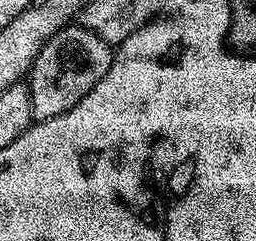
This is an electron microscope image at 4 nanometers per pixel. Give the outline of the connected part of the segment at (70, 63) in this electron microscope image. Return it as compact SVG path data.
M67 25L59 29L40 49L34 59L34 65L28 72L28 86L30 100L34 110L34 119L41 121L60 117L60 113L71 111L86 94L108 73L111 61L114 60L114 51L111 44L106 43L95 31L90 31L81 25Z

